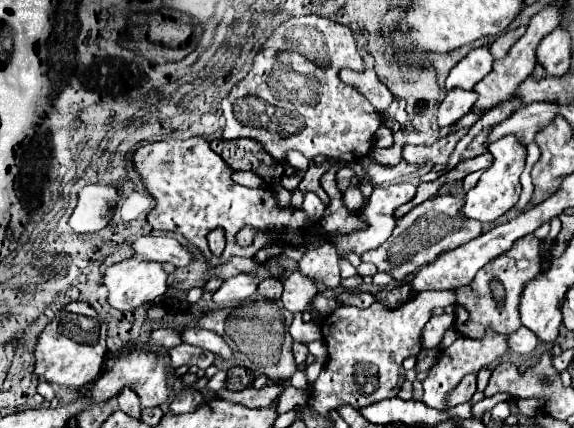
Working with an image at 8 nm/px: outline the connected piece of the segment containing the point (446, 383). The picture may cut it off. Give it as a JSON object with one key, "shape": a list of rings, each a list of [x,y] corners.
{"shape":[[[487,329],[483,339],[469,339],[469,337],[459,337],[449,349],[443,349],[439,355],[439,361],[433,369],[429,369],[427,379],[423,381],[423,403],[427,407],[439,409],[439,411],[447,411],[447,395],[459,385],[459,381],[463,379],[463,375],[471,373],[471,371],[479,371],[483,367],[493,365],[503,353],[507,351],[507,343],[505,343],[505,335],[499,335],[491,329]]]}

